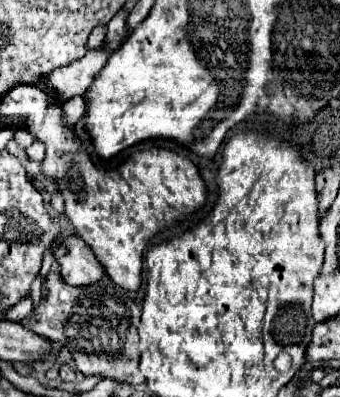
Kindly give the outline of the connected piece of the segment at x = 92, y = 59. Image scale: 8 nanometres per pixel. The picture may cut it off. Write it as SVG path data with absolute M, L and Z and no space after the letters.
M100 47L98 51L88 51L82 59L74 61L70 65L54 69L50 73L48 81L56 89L58 101L66 103L68 99L72 99L76 95L82 95L94 81L94 75L104 67L108 57L110 57L110 53L104 47Z

